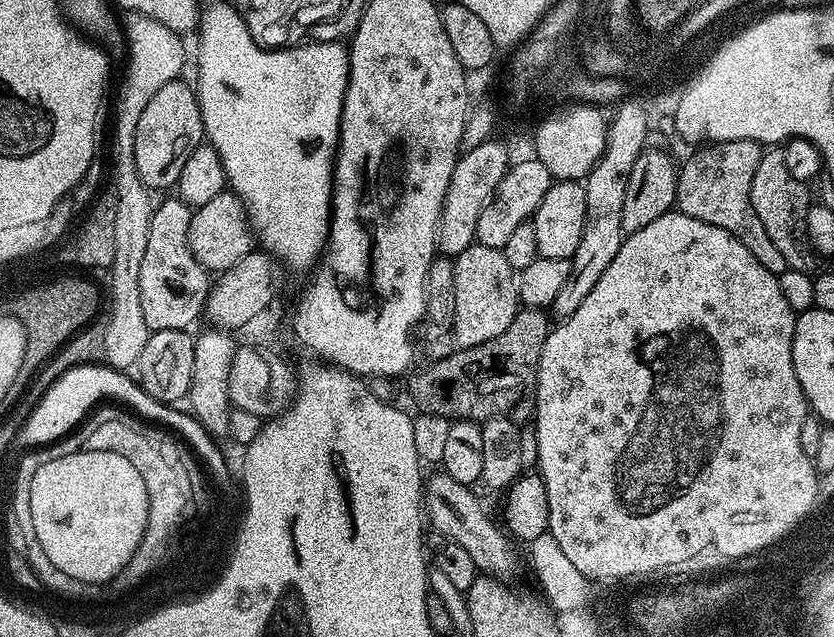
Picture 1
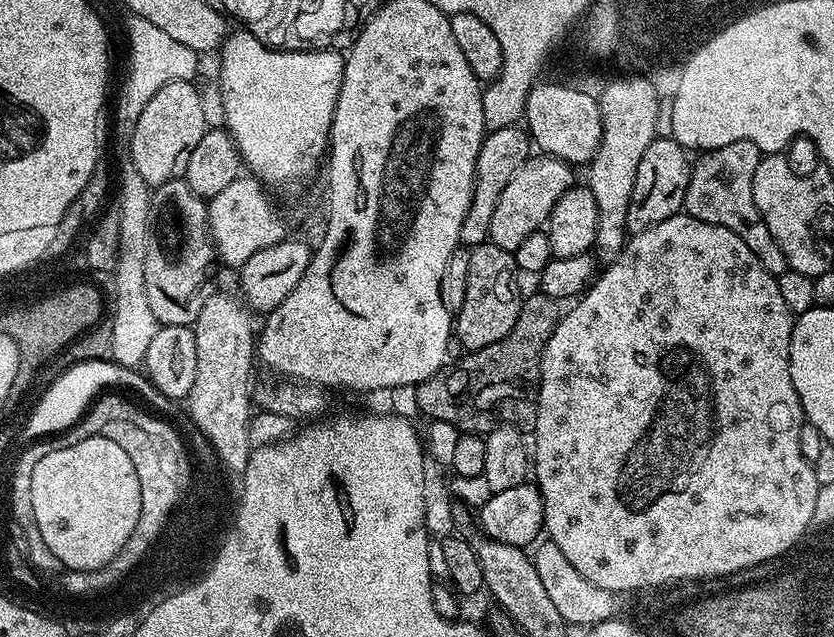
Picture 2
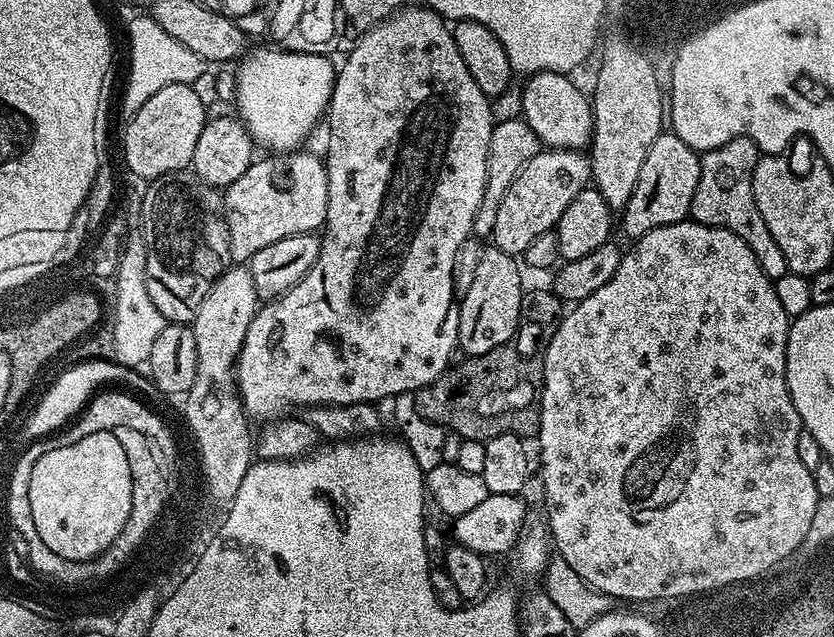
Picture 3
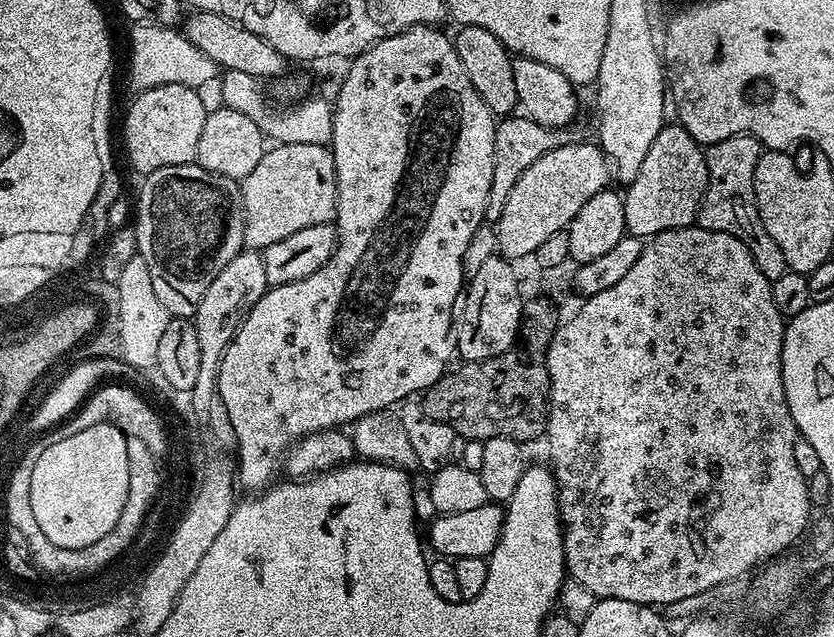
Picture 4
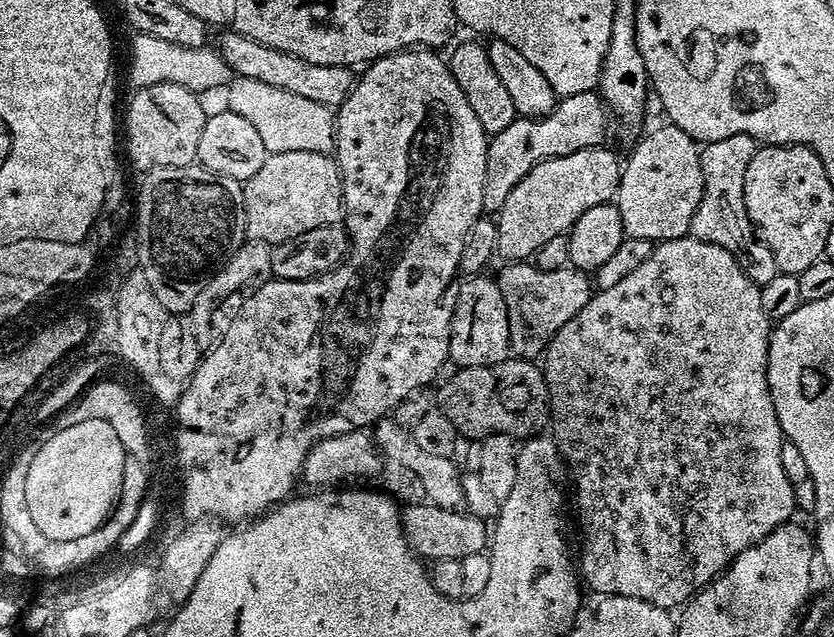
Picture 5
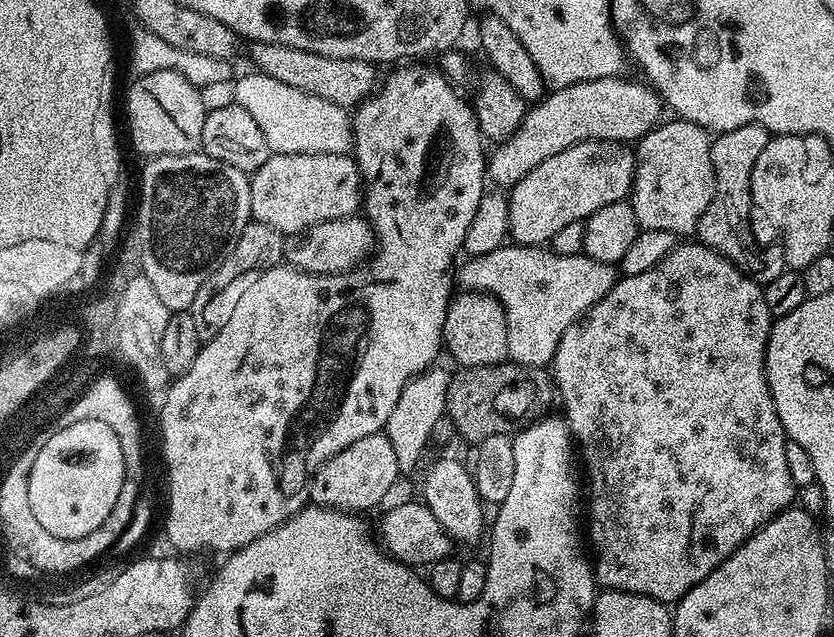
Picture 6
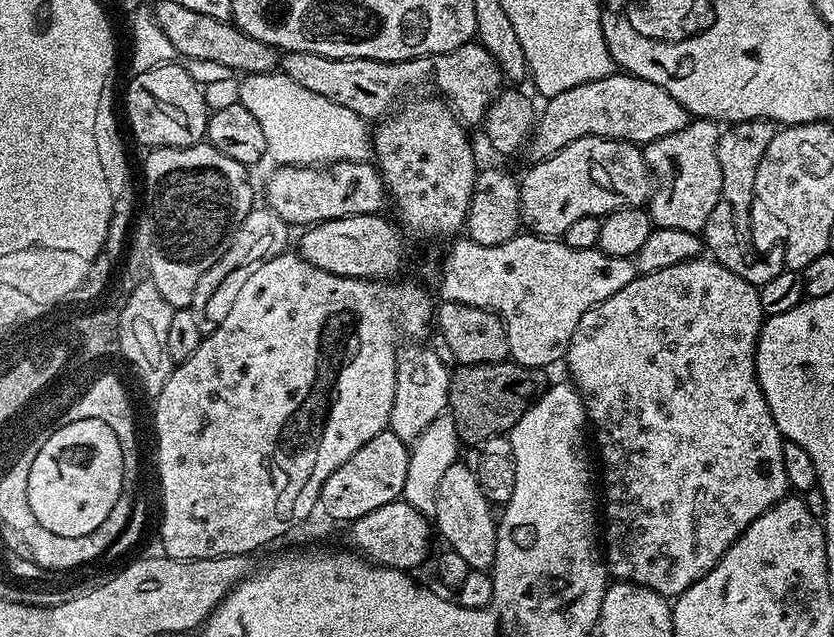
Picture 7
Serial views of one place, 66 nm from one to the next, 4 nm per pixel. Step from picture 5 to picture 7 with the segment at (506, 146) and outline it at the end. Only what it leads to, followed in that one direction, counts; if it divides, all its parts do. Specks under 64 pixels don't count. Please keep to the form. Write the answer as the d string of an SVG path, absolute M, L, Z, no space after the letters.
M613 74L562 90L562 94L547 97L545 104L548 105L539 109L532 139L526 148L532 162L545 160L570 146L570 142L578 142L578 138L601 136L643 146L690 123L690 113L669 92L662 90L662 86L627 74Z

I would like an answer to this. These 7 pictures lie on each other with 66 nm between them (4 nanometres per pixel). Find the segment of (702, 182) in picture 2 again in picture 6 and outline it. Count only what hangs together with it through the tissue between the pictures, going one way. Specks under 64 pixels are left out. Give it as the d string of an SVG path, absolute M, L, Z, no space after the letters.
M757 124L738 126L738 130L719 133L712 140L712 165L714 166L714 198L710 206L702 214L695 235L699 243L722 253L742 272L748 273L761 285L769 284L778 278L781 269L772 264L764 264L762 257L756 253L752 245L752 232L748 229L748 219L754 216L752 191L750 190L750 174L754 170L754 162L758 162L758 154L766 150L770 133Z

